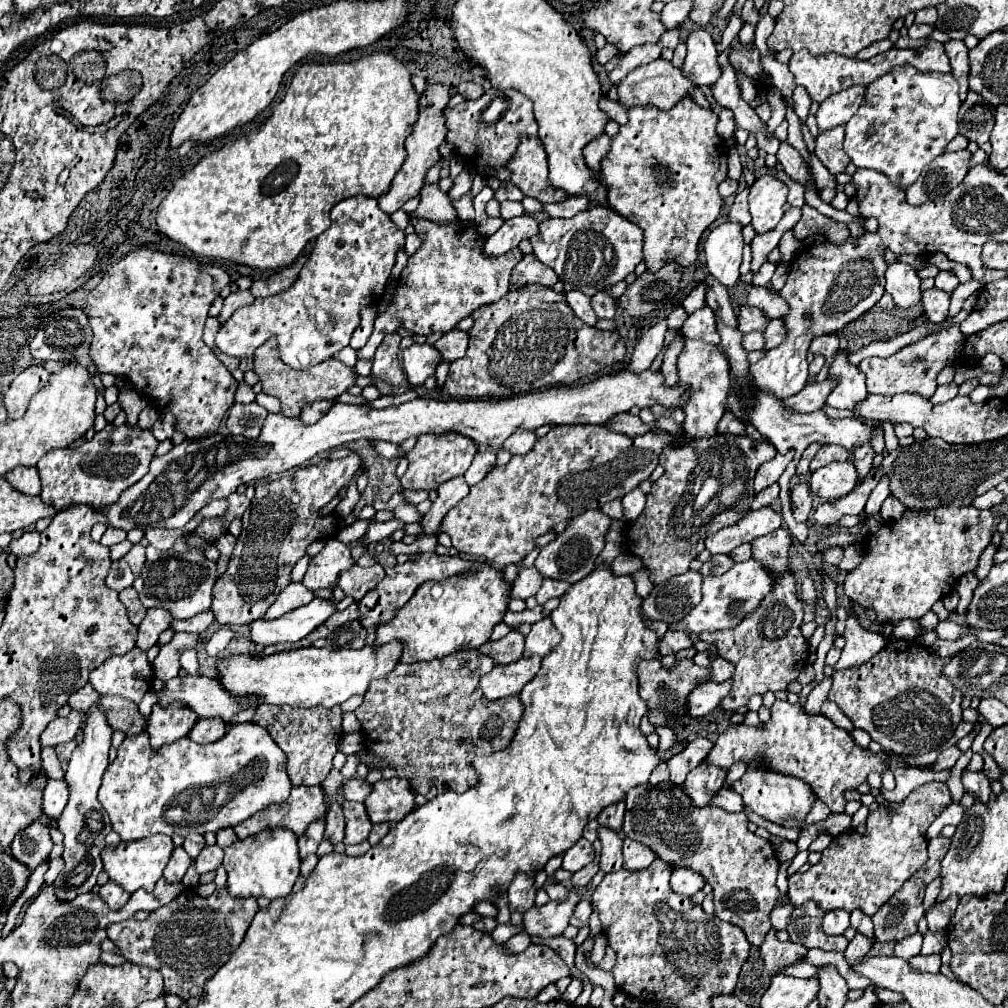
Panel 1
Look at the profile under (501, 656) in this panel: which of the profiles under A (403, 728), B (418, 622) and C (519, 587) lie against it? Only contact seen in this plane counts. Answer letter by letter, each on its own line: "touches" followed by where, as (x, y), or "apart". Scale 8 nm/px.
A: touches (487, 655)
B: touches (482, 644)
C: apart

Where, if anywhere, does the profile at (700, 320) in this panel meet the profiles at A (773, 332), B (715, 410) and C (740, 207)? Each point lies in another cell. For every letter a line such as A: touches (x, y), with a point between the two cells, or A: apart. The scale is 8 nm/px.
A: apart
B: touches (701, 340)
C: apart

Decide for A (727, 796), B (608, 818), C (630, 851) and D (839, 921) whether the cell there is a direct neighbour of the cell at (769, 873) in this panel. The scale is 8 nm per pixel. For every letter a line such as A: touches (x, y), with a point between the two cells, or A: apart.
A: touches (724, 809)
B: touches (623, 817)
C: touches (641, 843)
D: apart

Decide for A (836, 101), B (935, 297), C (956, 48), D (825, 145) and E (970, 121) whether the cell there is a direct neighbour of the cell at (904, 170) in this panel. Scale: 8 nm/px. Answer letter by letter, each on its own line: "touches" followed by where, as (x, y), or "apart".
A: touches (859, 106)
B: apart
C: touches (958, 86)
D: touches (843, 144)
E: touches (958, 116)

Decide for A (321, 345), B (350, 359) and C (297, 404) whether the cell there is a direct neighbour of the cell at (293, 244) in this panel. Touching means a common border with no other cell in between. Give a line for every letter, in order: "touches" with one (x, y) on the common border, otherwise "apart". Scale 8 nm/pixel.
A: touches (336, 204)
B: apart
C: apart

